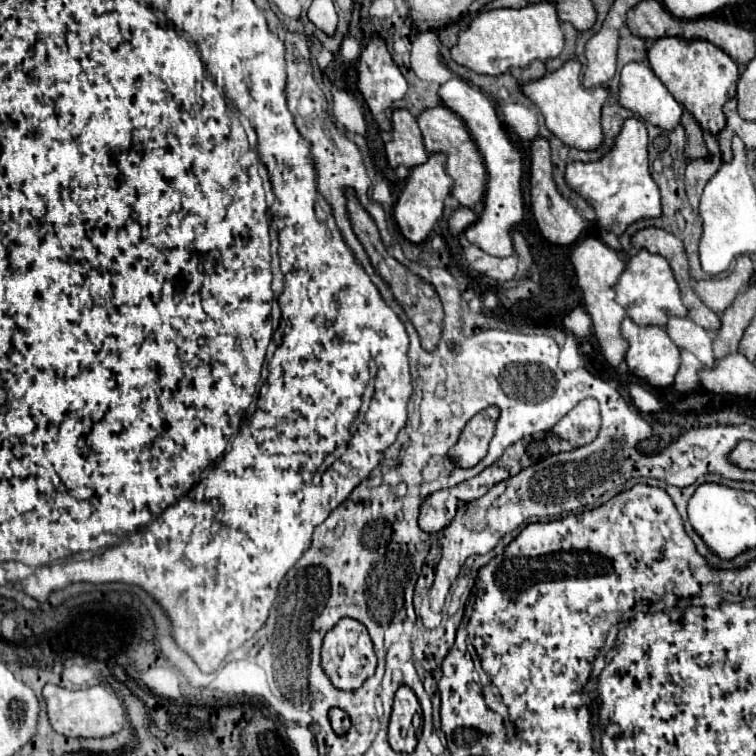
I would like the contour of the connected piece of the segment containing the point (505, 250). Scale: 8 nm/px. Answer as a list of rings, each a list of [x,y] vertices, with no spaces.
[[[453,77],[447,83],[439,87],[439,97],[443,105],[447,105],[451,111],[455,111],[467,125],[471,137],[475,139],[477,149],[483,155],[485,169],[487,169],[487,193],[485,193],[485,209],[477,223],[469,225],[465,229],[465,237],[469,243],[477,245],[485,253],[493,257],[509,257],[513,253],[513,241],[511,241],[511,229],[523,219],[523,195],[521,195],[521,153],[513,147],[513,143],[507,139],[507,135],[501,129],[501,121],[497,117],[497,111],[493,103],[487,99],[487,95],[481,93],[481,89],[469,85],[461,77]]]

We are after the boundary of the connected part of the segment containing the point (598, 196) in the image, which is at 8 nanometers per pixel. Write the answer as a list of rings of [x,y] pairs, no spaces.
[[[627,119],[615,145],[597,161],[569,163],[565,167],[565,183],[581,195],[597,213],[597,223],[603,229],[621,235],[627,225],[643,217],[659,217],[661,201],[659,187],[651,179],[647,159],[647,129],[639,119]]]

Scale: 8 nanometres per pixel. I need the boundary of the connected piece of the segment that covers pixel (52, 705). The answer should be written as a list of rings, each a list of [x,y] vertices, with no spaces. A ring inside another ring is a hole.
[[[45,685],[43,697],[51,727],[65,737],[107,737],[117,733],[125,723],[123,705],[115,691],[107,685],[93,685],[77,691],[69,691],[59,685]]]

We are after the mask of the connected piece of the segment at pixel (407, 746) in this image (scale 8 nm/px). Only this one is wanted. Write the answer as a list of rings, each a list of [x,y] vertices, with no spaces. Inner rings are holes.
[[[403,685],[395,693],[393,713],[389,721],[389,743],[395,751],[411,753],[417,745],[421,733],[421,707],[419,699],[411,691],[411,687]]]

